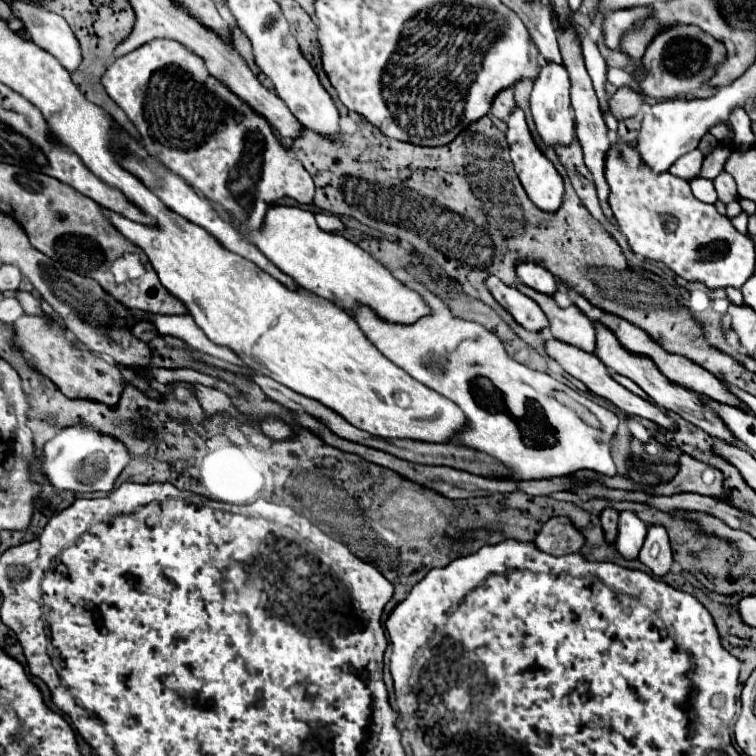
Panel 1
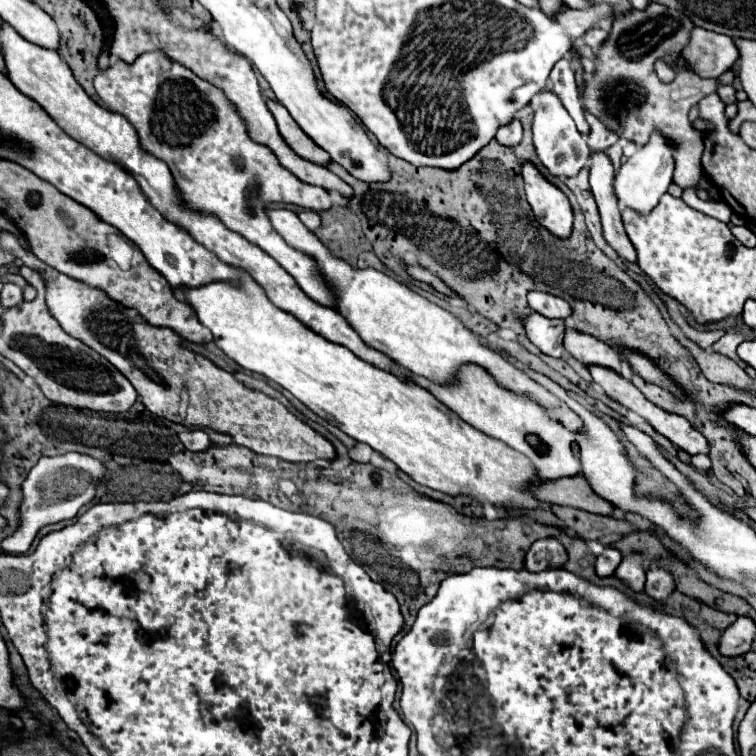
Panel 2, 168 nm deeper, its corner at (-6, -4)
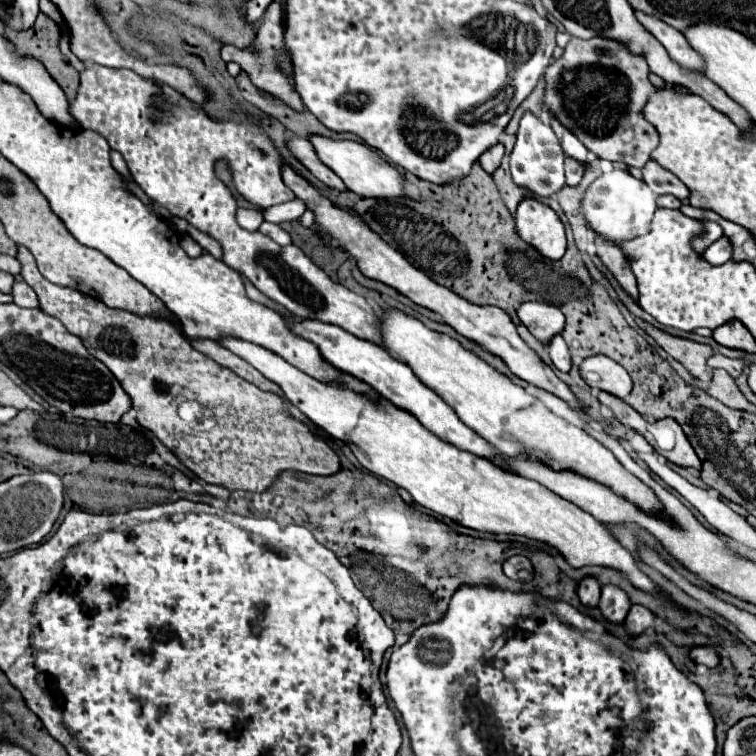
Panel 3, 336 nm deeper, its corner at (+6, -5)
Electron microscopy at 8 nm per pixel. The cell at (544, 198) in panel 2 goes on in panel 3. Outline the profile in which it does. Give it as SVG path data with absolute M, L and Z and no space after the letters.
M522 199L516 209L516 229L518 235L536 247L544 257L560 259L566 251L564 225L554 209L536 201Z

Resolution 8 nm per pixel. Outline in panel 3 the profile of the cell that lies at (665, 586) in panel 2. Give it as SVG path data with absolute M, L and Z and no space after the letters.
M632 605L626 617L626 629L630 635L640 635L654 623L654 613L644 605Z

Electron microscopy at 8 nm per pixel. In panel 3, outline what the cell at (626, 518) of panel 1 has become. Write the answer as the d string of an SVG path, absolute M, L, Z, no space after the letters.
M604 585L598 605L606 619L620 623L626 619L626 613L630 609L630 597L618 585Z

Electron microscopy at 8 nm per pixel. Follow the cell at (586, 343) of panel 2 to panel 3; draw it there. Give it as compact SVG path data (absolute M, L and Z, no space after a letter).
M592 355L580 363L580 377L592 387L600 391L608 391L620 399L624 399L632 389L630 375L610 357Z

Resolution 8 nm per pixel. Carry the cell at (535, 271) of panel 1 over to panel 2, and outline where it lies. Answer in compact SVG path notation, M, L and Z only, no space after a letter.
M530 292L528 304L534 312L546 318L568 318L572 314L572 308L562 298L546 294L546 292Z

